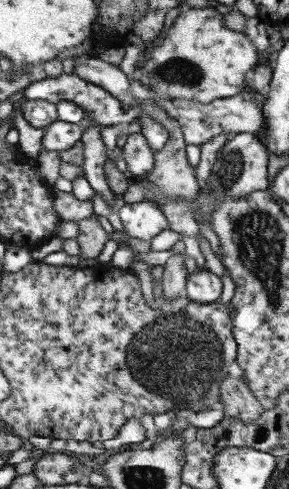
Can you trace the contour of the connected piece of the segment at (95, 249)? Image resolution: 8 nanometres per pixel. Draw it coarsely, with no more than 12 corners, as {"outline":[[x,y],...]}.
{"outline":[[97,215],[77,222],[81,258],[97,259],[109,241]]}

